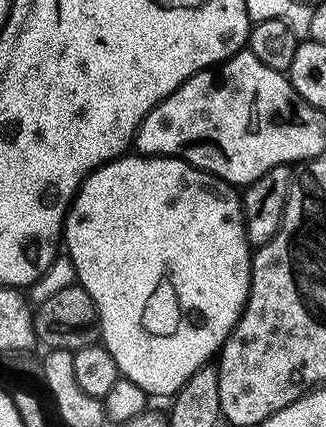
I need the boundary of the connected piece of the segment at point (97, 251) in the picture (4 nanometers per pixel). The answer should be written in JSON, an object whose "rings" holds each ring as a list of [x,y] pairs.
{"rings":[[[121,155],[115,161],[107,161],[80,184],[76,197],[68,214],[64,217],[62,245],[67,257],[72,261],[76,272],[76,281],[94,299],[96,310],[100,316],[100,335],[104,348],[114,355],[114,363],[118,363],[121,378],[128,378],[148,395],[154,393],[179,393],[181,387],[194,375],[194,371],[204,368],[219,354],[220,348],[234,331],[238,319],[248,302],[250,291],[250,275],[252,274],[253,246],[248,244],[248,236],[244,230],[244,202],[237,186],[226,183],[215,177],[213,173],[203,173],[190,163],[178,157],[146,157],[143,155]]]}

